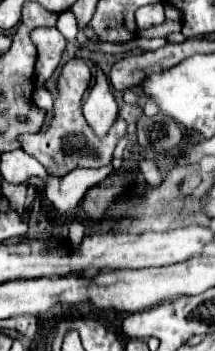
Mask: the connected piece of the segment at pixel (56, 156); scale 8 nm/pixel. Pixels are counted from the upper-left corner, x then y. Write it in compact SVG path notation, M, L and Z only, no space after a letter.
M72 58L70 62L66 62L62 68L62 74L60 74L60 80L58 80L58 94L54 94L52 124L44 132L38 132L32 136L20 136L20 150L30 154L32 158L36 158L54 176L64 176L82 166L106 166L112 160L114 144L118 144L120 136L126 132L126 122L122 118L118 118L104 138L94 136L94 132L88 126L88 122L84 120L82 108L80 108L82 94L88 90L90 80L92 80L90 68L80 58Z

